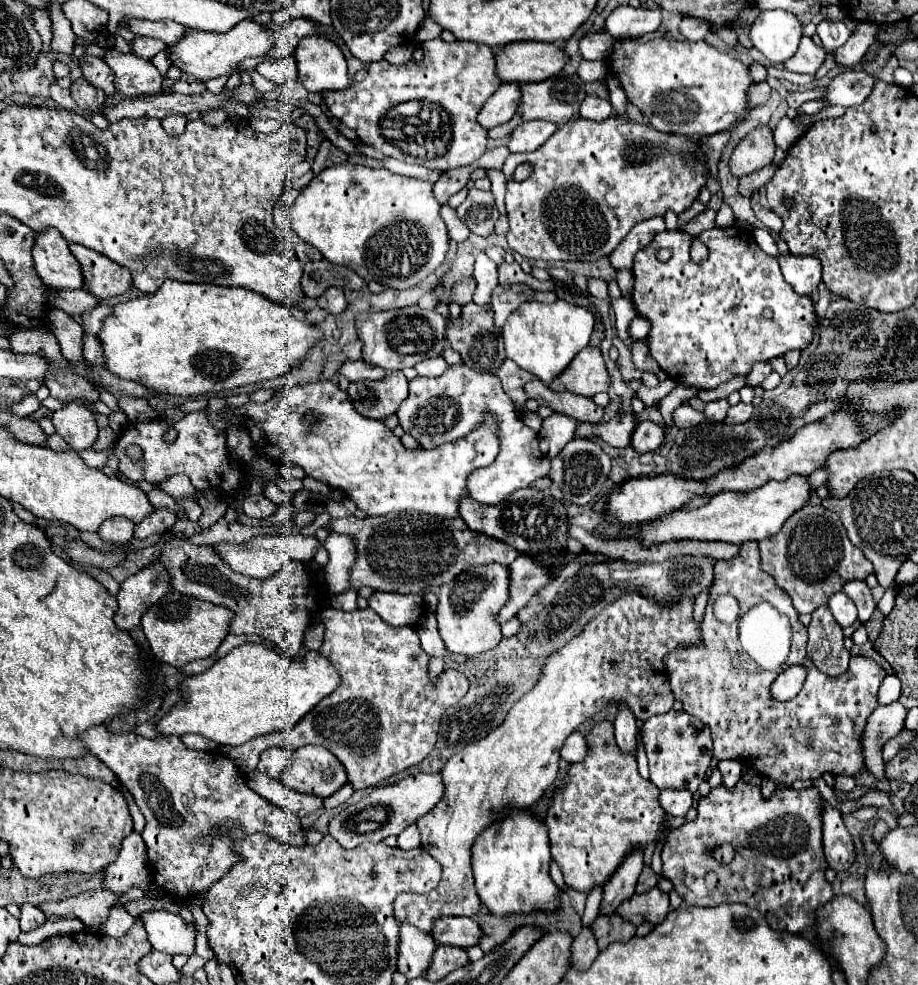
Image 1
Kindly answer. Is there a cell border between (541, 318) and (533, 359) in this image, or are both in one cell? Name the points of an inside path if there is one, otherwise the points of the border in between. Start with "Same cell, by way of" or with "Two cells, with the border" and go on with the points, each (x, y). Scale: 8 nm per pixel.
Same cell, by way of (545, 350)

